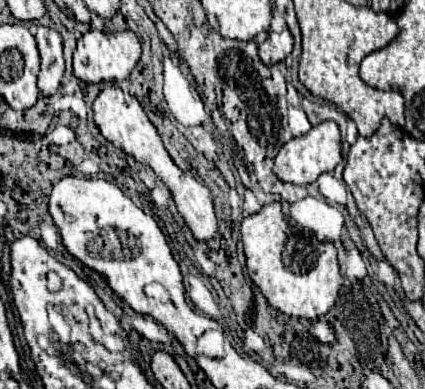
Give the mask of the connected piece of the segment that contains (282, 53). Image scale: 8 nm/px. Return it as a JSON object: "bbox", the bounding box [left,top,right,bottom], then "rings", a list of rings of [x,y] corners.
{"bbox":[259,29,293,65],"rings":[[[287,29],[279,33],[269,31],[267,39],[259,45],[259,57],[265,65],[275,65],[291,53],[291,47],[293,47],[293,37]]]}

